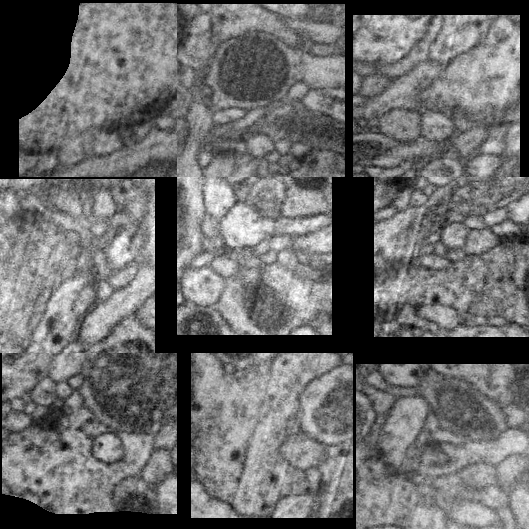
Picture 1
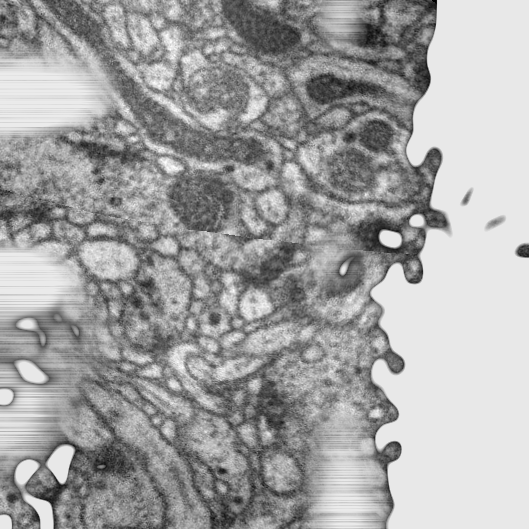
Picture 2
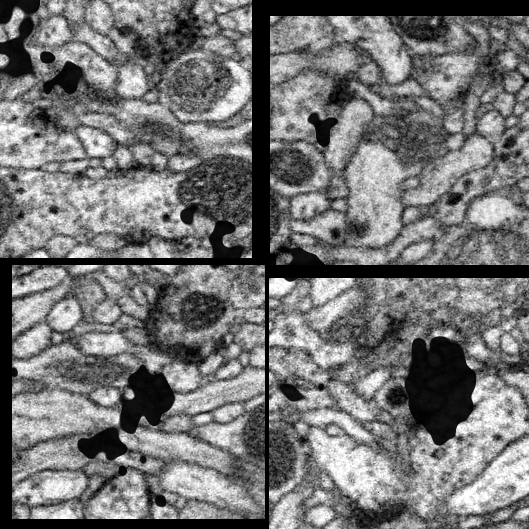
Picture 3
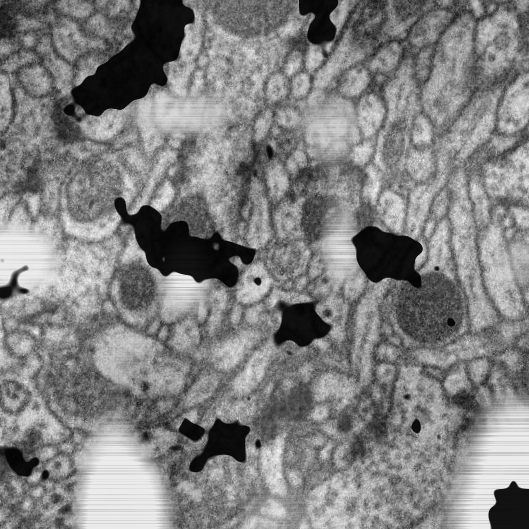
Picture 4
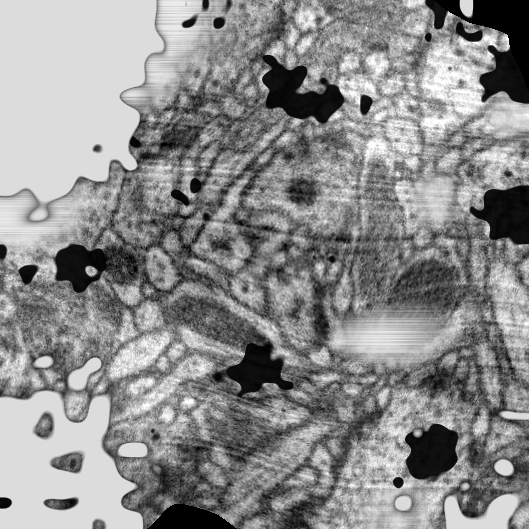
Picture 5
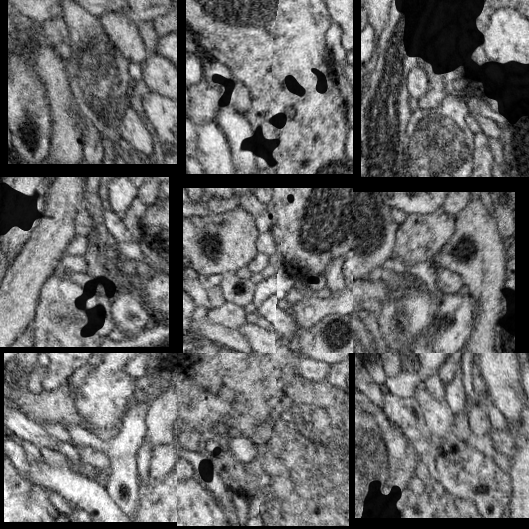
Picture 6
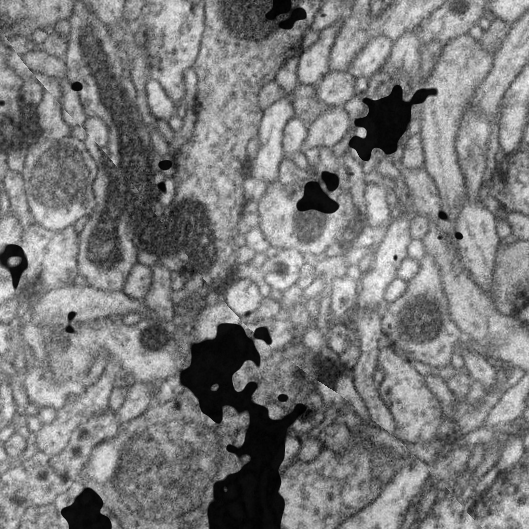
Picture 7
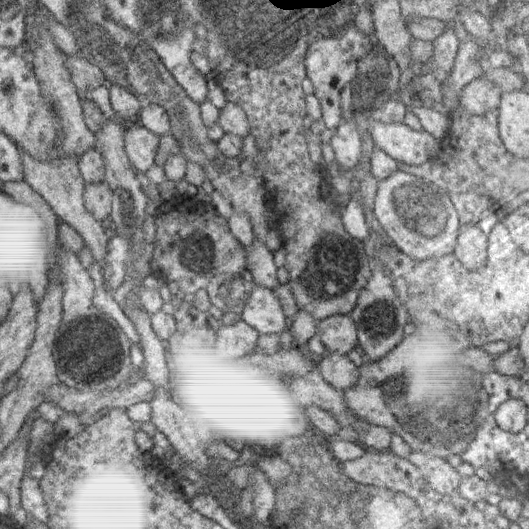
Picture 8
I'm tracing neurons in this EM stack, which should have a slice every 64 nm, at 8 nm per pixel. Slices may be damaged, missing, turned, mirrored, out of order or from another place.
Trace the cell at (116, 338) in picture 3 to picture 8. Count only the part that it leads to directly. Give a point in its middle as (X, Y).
(141, 145)

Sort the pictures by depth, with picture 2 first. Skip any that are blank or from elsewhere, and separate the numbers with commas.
2, 6, 7, 3, 4, 8, 1, 5

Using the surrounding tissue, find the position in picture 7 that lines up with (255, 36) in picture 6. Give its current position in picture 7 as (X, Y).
(256, 47)

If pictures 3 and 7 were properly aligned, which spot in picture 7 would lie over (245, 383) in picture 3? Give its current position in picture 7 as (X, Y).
(372, 280)

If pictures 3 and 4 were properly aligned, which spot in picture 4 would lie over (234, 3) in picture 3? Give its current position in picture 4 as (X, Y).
(5, 214)

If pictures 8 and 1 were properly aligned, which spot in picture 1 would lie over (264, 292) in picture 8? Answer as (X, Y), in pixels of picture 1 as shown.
(259, 228)

